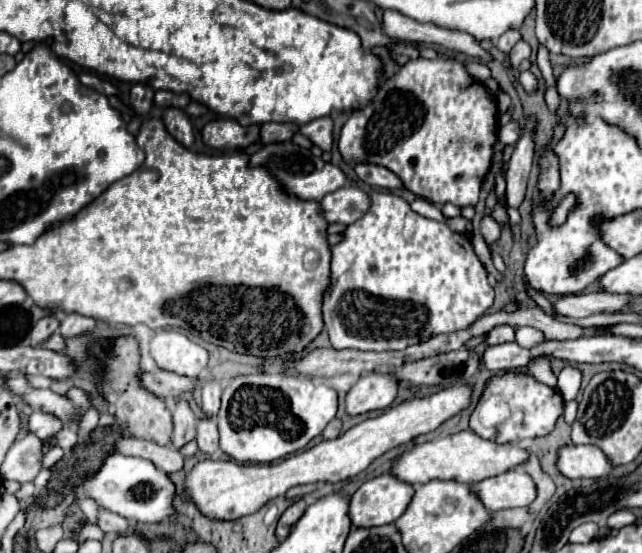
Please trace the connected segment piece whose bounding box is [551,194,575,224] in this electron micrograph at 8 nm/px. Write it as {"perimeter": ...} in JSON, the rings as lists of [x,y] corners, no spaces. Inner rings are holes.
{"perimeter":[[[569,194],[567,198],[563,198],[563,202],[561,202],[553,212],[551,212],[551,222],[553,222],[553,224],[563,222],[563,218],[567,218],[567,214],[569,214],[569,210],[571,210],[573,204],[575,204],[573,194]]]}

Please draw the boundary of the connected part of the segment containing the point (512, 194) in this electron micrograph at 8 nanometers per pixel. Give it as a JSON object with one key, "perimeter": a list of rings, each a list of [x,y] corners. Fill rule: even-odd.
{"perimeter":[[[529,130],[517,142],[507,168],[507,202],[513,208],[519,208],[519,204],[523,202],[527,178],[533,166],[533,154],[535,154],[535,132]]]}

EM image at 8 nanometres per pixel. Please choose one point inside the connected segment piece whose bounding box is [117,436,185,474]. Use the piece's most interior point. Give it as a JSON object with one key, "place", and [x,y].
{"place":[169,460]}

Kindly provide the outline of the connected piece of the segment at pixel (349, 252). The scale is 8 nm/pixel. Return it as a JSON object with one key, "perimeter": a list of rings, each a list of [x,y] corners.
{"perimeter":[[[373,192],[371,200],[373,200],[371,210],[363,218],[359,218],[351,226],[347,226],[343,242],[339,242],[339,244],[335,244],[331,248],[331,254],[333,254],[333,260],[331,260],[331,286],[329,286],[329,290],[325,294],[325,300],[323,300],[323,320],[325,320],[325,330],[329,332],[329,338],[331,338],[331,344],[333,344],[335,350],[343,350],[343,348],[373,350],[373,352],[405,350],[407,346],[413,346],[413,344],[429,340],[431,336],[465,330],[493,306],[493,288],[487,282],[487,270],[479,262],[477,254],[473,252],[471,240],[465,234],[453,232],[445,222],[429,220],[425,216],[415,214],[403,198],[399,198],[399,196],[391,194],[391,192]]]}

